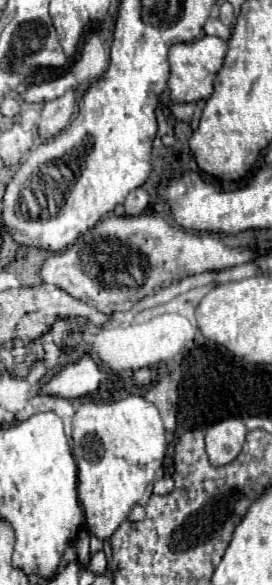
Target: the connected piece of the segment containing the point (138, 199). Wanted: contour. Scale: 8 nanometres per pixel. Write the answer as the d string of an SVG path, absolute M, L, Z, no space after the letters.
M133 189L129 195L127 195L127 199L125 199L125 211L127 211L127 215L141 215L145 209L147 209L147 205L149 205L149 193L145 191L145 189Z

